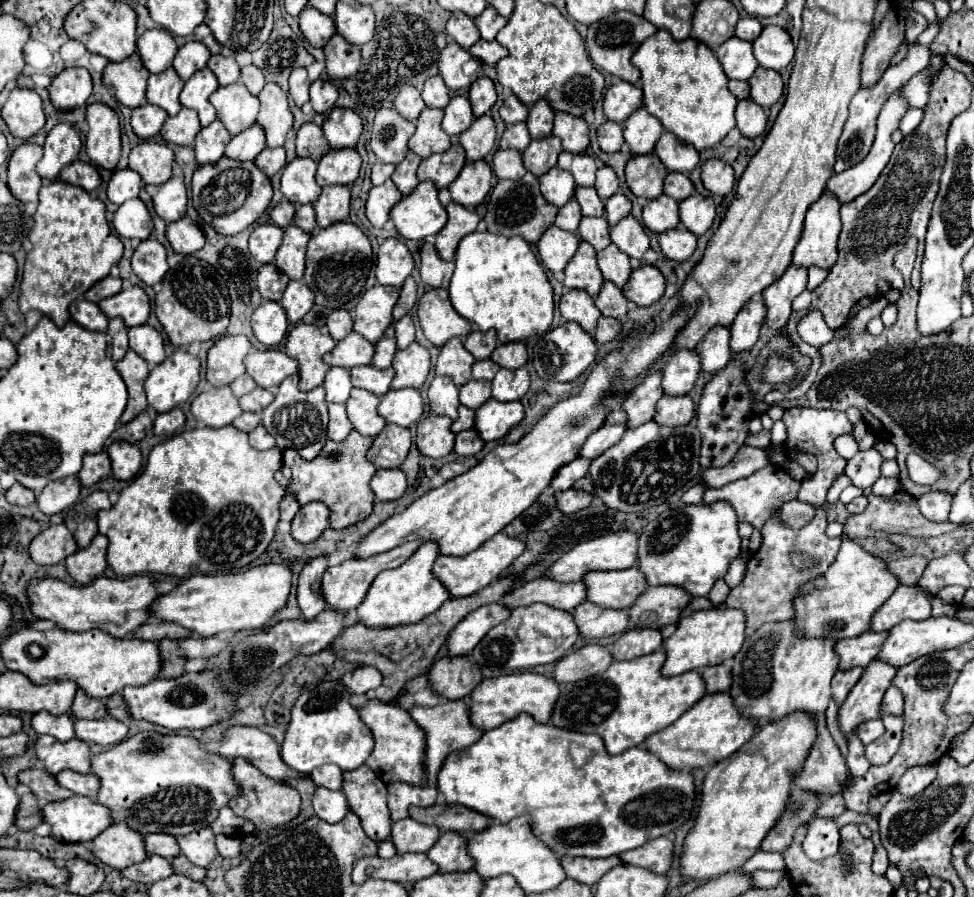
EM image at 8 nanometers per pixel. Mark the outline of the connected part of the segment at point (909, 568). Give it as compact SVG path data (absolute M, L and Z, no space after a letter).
M920 556L898 558L888 562L888 568L900 578L900 584L916 584L916 580L920 580L920 576L924 574L926 566L928 566L928 560Z

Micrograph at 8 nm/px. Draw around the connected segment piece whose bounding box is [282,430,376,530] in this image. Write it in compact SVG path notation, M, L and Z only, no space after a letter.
M356 430L348 434L348 438L340 444L326 442L322 452L314 460L304 460L296 450L284 450L282 462L292 472L292 494L300 506L320 500L330 508L330 526L334 530L344 530L358 520L364 520L372 512L374 494L370 490L370 480L376 474L376 466L368 462L366 452L372 446L372 438L360 436Z

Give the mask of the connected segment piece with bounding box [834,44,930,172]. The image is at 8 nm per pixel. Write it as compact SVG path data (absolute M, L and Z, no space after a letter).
M912 44L908 56L906 56L900 64L890 66L890 68L884 72L884 76L882 76L872 88L860 88L860 90L854 94L854 98L852 98L852 102L850 102L850 116L848 116L848 120L846 120L846 124L844 124L844 132L842 132L840 140L838 140L838 152L836 152L834 172L844 172L846 168L852 168L854 164L858 164L860 160L866 158L866 154L870 152L870 146L872 146L872 142L874 142L876 118L878 118L878 114L880 114L880 110L882 110L886 98L888 98L894 90L898 90L902 84L906 84L906 82L912 78L912 74L916 74L918 70L926 68L928 62L930 62L930 48Z

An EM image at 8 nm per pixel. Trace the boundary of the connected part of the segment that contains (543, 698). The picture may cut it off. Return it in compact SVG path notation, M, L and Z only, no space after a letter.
M518 672L518 674L488 678L488 680L482 680L470 696L470 718L472 718L472 724L478 728L482 726L480 726L480 716L476 714L484 714L484 716L490 714L488 728L496 728L506 720L516 718L522 712L528 712L538 722L548 722L548 716L552 716L552 704L556 704L556 696L560 696L560 684L554 678L548 678L542 674Z

